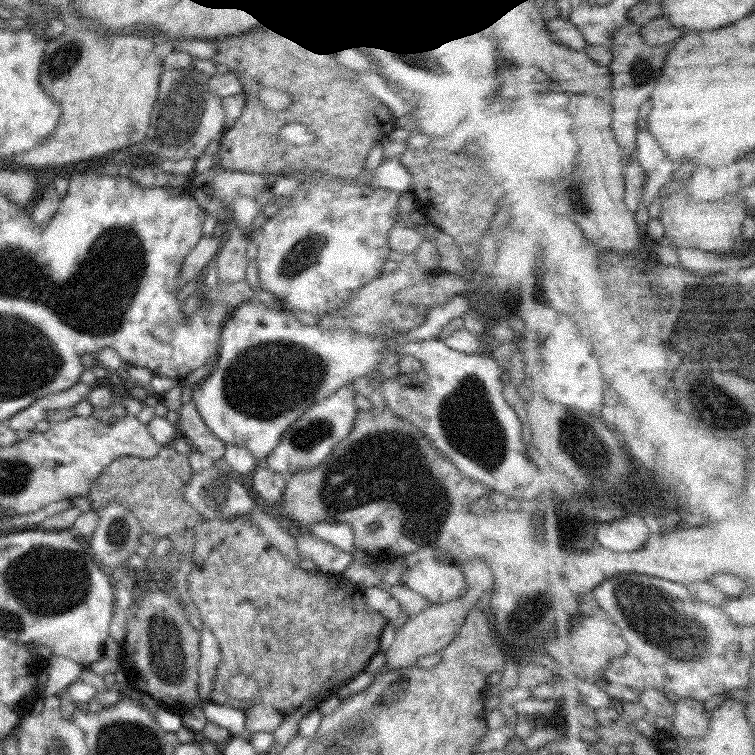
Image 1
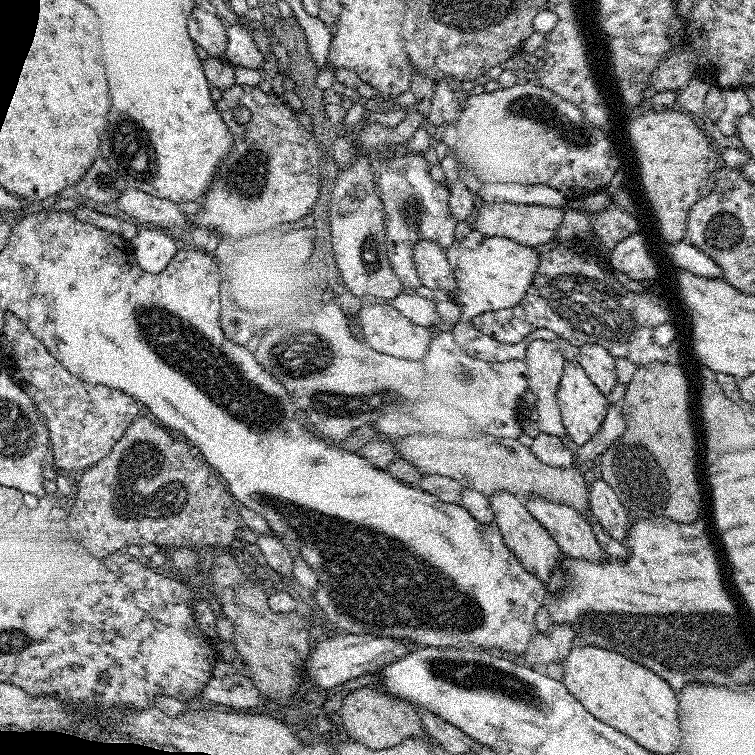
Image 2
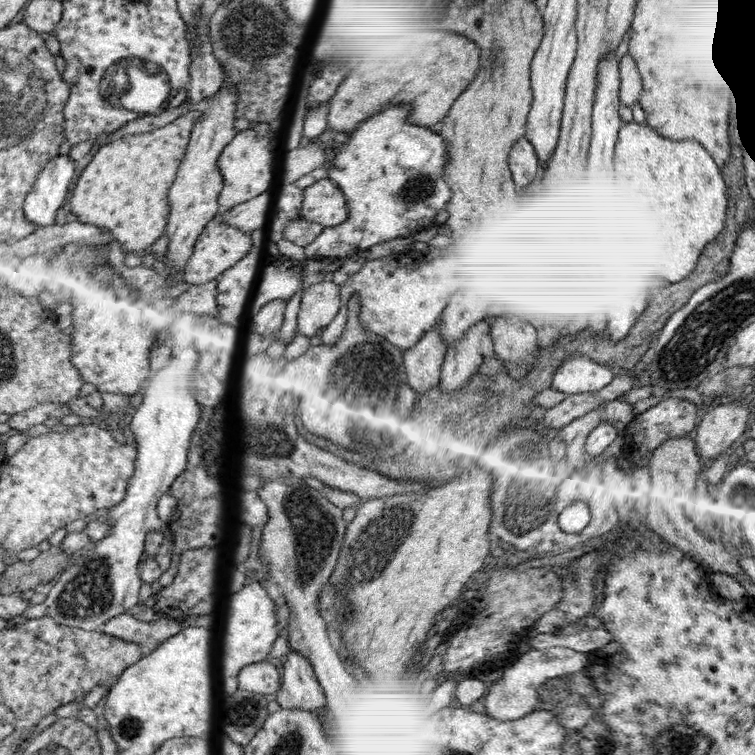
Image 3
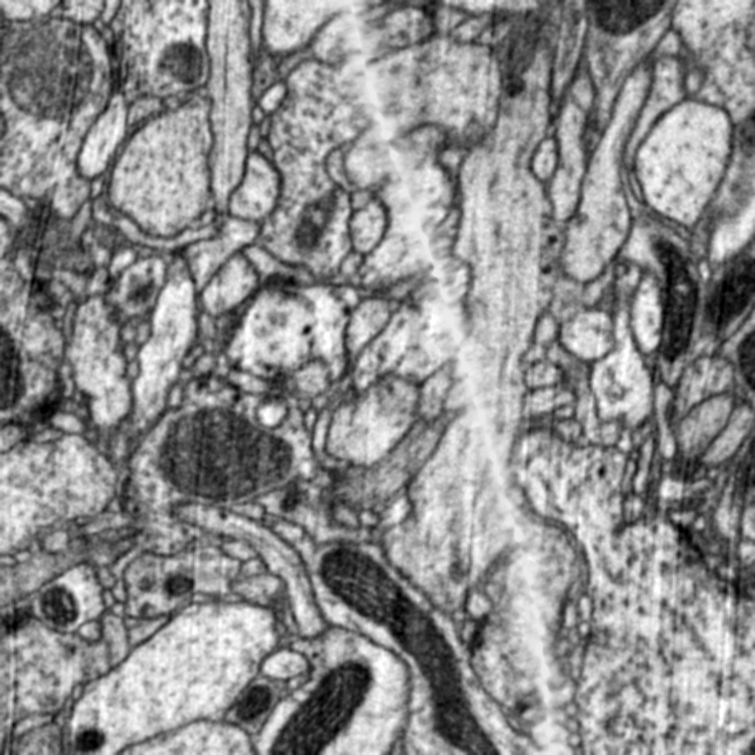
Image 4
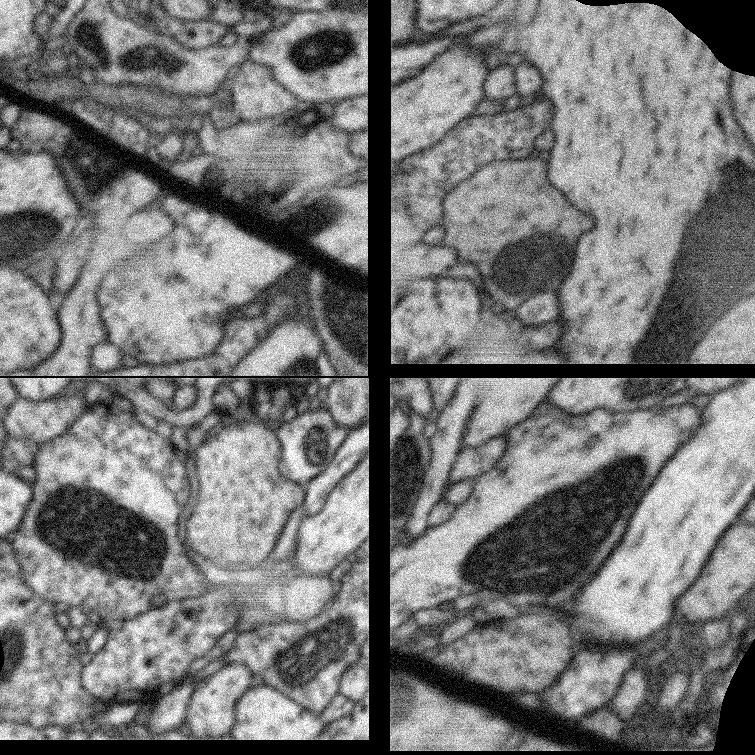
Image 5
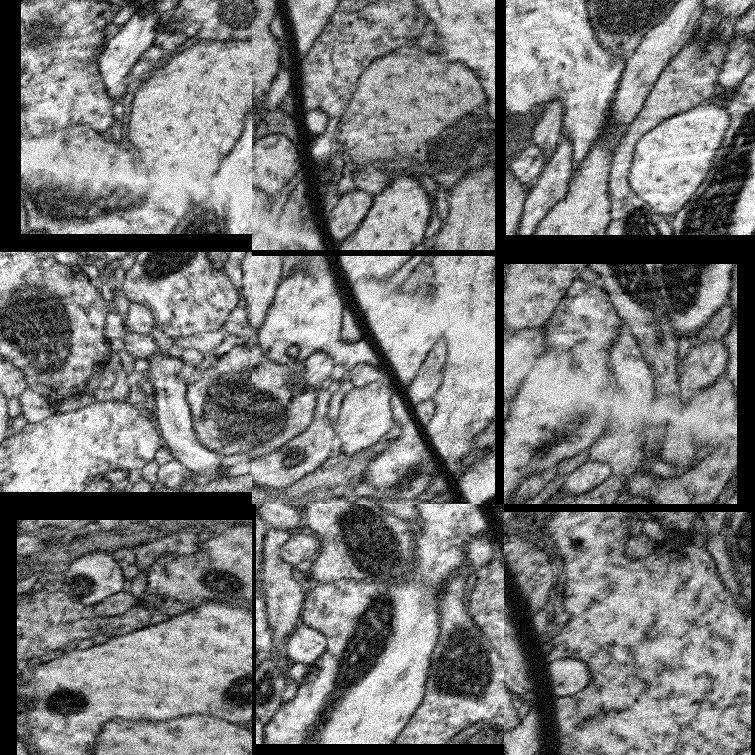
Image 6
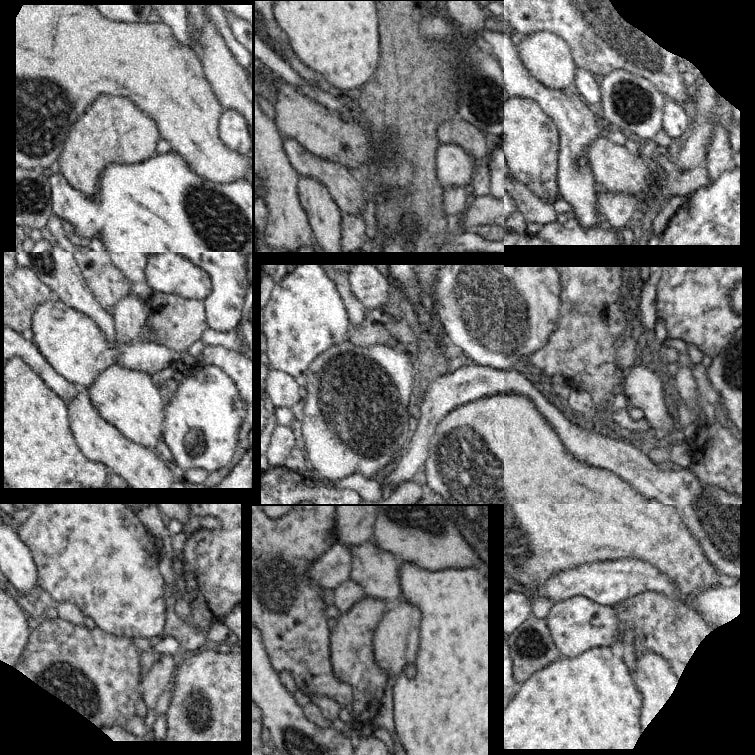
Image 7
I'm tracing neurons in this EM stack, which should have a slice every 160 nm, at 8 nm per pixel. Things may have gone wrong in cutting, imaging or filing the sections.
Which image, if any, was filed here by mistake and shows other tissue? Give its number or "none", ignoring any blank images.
1

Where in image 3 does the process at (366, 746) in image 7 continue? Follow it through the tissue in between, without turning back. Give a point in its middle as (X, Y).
(126, 627)

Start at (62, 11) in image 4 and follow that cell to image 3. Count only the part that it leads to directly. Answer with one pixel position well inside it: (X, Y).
(43, 13)

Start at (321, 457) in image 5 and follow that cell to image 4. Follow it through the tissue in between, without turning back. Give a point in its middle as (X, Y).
(157, 44)

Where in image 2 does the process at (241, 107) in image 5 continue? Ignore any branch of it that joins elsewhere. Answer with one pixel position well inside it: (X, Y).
(389, 332)

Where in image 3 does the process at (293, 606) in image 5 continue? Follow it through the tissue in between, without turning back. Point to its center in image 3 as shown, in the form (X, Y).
(243, 163)

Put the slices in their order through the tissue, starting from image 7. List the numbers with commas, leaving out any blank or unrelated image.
7, 3, 4, 6, 2, 5

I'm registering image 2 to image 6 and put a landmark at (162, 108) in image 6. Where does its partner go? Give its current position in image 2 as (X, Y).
(646, 141)

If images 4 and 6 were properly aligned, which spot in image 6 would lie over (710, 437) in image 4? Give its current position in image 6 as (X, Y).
(721, 454)

